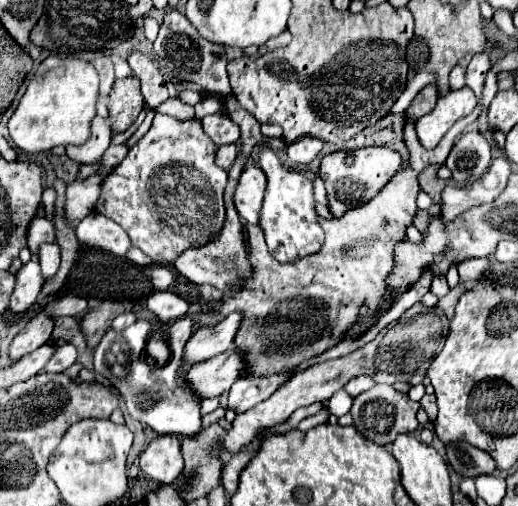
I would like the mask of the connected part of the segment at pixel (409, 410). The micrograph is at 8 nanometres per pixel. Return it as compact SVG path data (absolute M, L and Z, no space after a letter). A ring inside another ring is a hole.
M376 384L374 388L370 388L354 398L350 414L354 418L354 428L366 440L372 440L380 446L390 446L398 434L404 434L404 432L410 434L418 428L418 420L416 420L418 408L420 408L420 404L410 400L408 394L400 394L394 386L388 386L388 384Z

